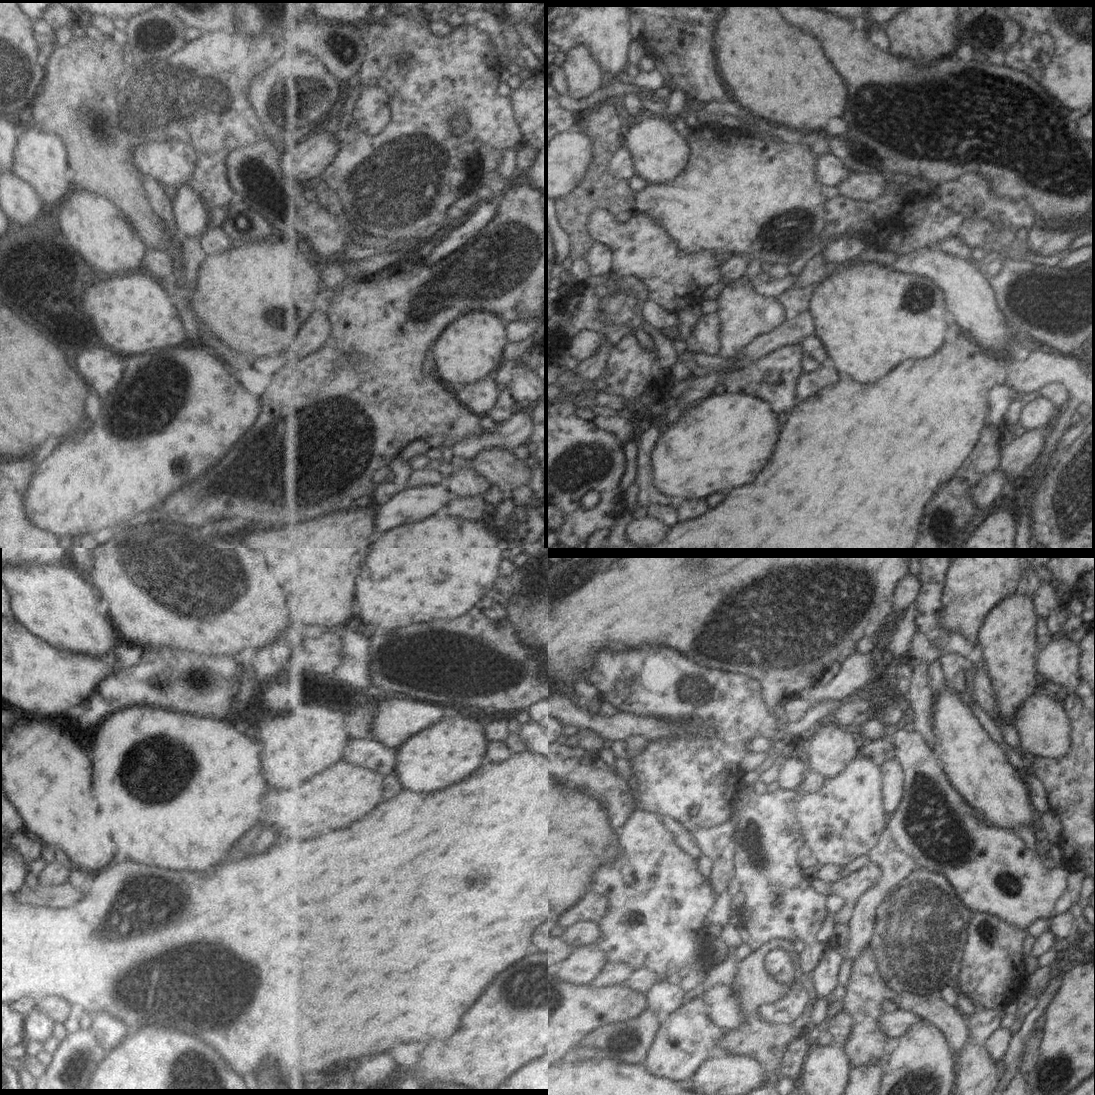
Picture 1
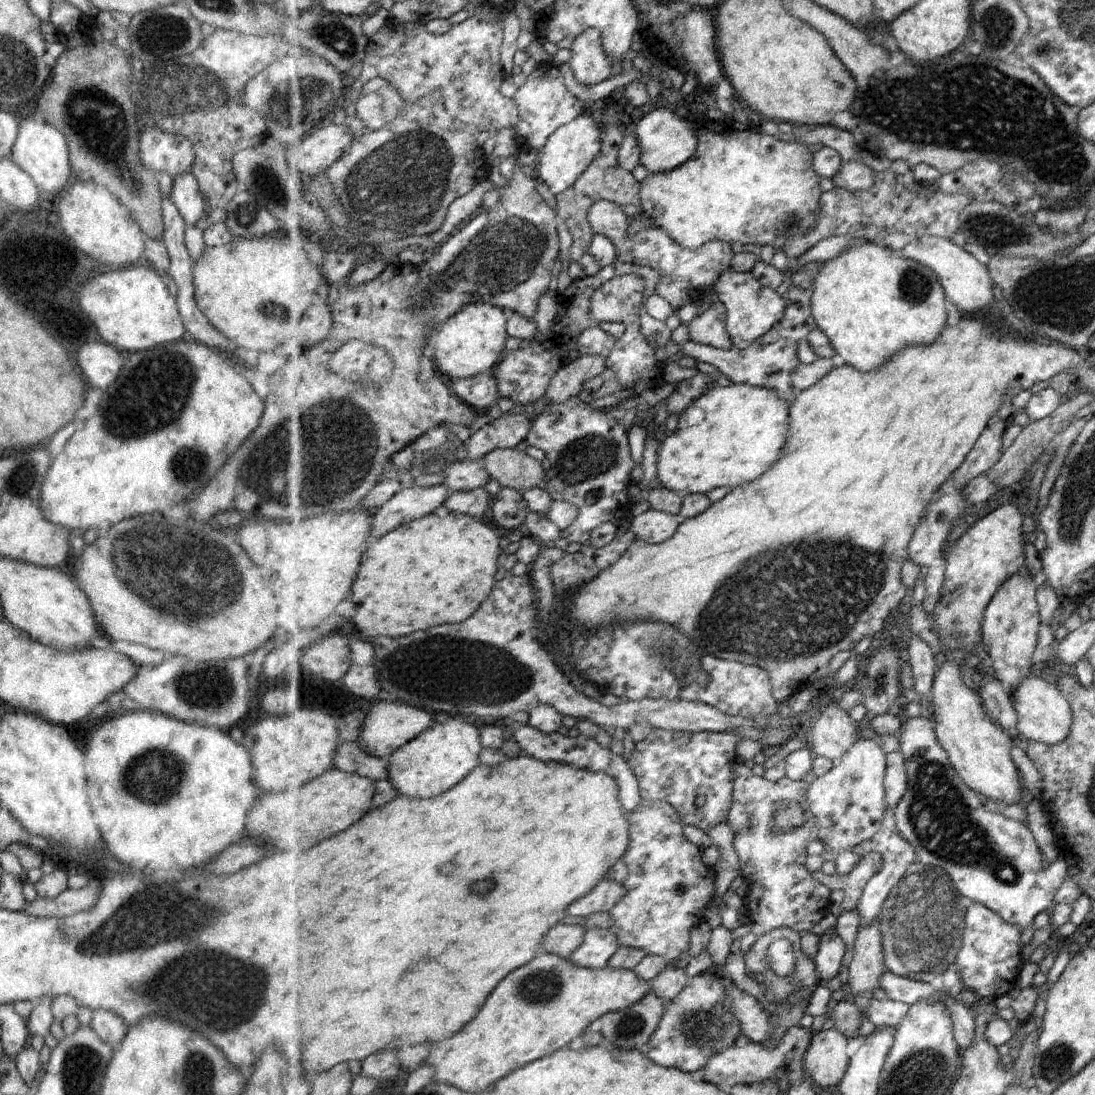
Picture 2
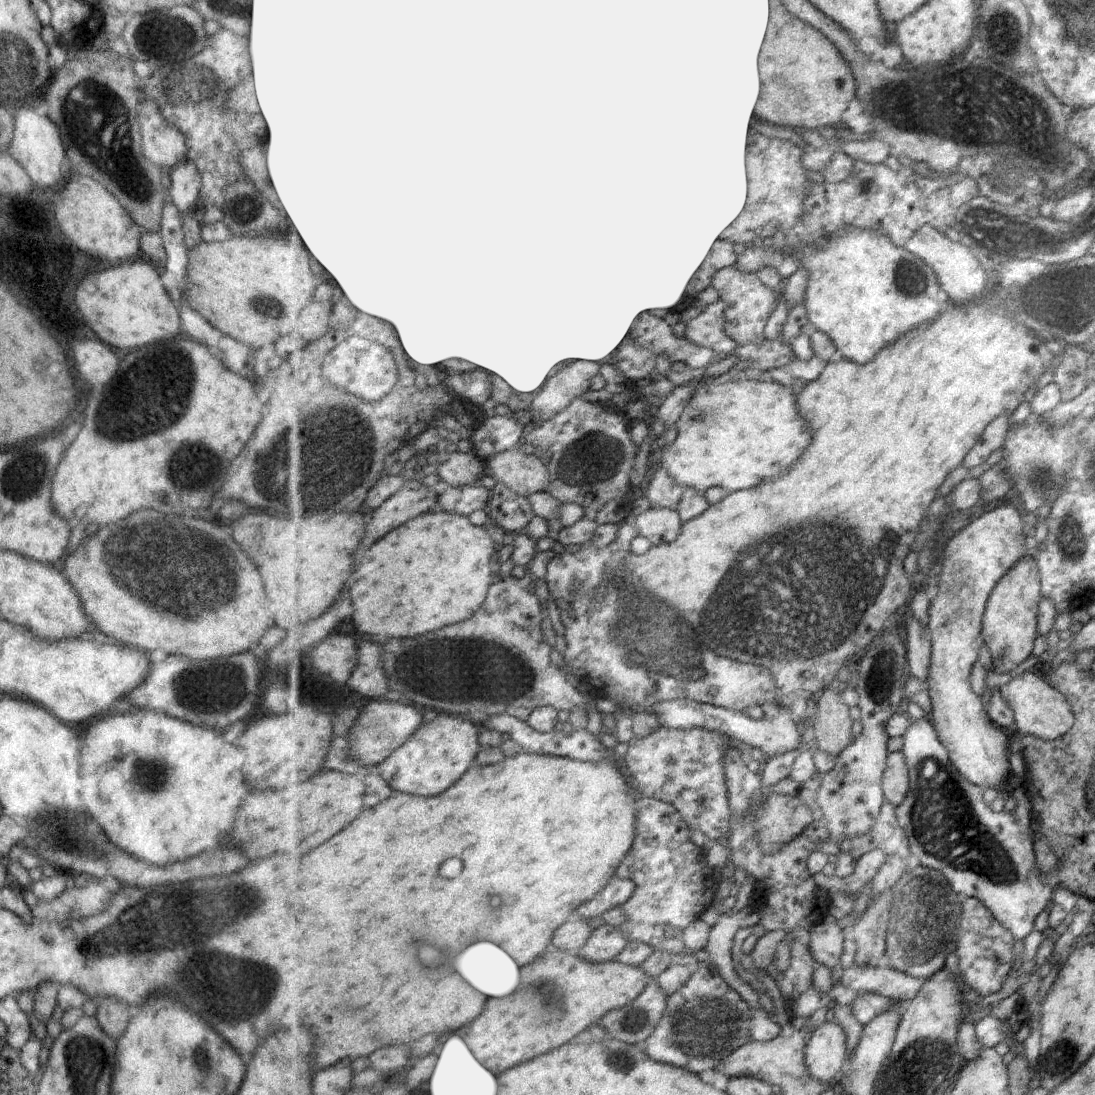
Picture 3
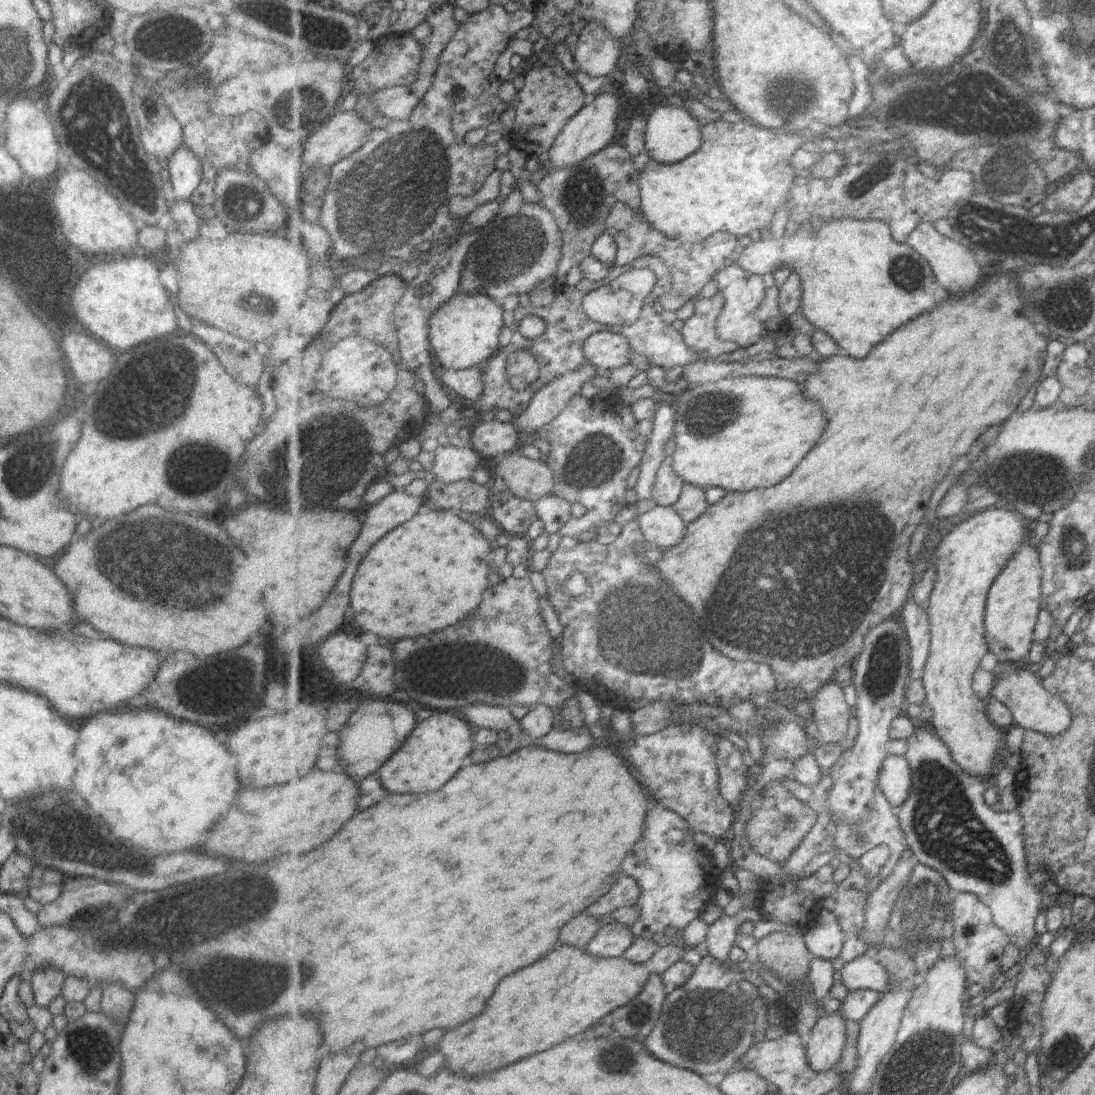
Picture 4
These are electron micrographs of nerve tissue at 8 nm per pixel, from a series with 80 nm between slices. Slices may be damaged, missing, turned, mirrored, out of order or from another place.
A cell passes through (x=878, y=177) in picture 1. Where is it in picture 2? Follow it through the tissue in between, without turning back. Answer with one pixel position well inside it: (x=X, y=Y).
(x=858, y=176)

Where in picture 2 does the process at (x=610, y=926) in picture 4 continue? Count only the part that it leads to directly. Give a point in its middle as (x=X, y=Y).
(x=600, y=946)

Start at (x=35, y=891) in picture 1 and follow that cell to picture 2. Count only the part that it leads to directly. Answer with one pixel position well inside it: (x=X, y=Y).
(x=71, y=901)

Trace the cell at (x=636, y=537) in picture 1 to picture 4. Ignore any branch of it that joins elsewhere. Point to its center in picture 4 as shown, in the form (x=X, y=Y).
(x=664, y=526)

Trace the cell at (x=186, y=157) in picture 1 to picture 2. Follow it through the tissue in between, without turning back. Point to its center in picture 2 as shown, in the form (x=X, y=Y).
(x=163, y=152)

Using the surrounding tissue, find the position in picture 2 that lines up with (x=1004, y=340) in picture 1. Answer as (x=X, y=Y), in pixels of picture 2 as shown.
(x=1008, y=334)

